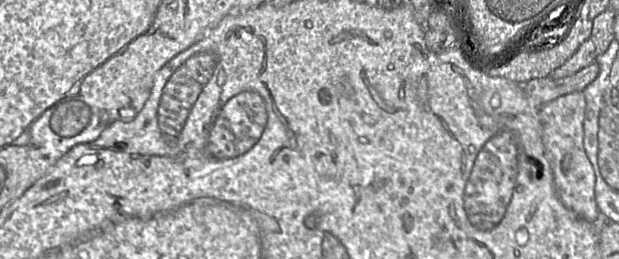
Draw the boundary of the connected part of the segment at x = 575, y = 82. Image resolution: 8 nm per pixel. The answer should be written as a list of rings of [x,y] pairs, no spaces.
[[[593,62],[573,75],[560,79],[537,78],[528,81],[523,87],[528,98],[540,108],[545,103],[562,95],[583,91],[588,84],[595,80],[598,73],[599,65]]]

